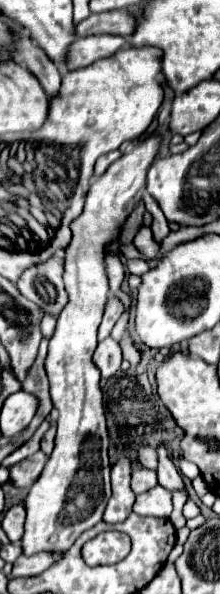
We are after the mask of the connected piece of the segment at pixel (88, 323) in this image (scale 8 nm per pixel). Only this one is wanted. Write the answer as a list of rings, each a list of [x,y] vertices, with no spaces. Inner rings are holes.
[[[154,134],[122,154],[102,176],[90,186],[84,212],[70,224],[72,240],[66,248],[64,284],[70,296],[66,308],[58,316],[56,332],[48,346],[46,372],[50,380],[50,394],[54,408],[58,408],[56,446],[42,476],[32,484],[26,504],[26,532],[22,538],[24,554],[68,550],[76,538],[102,520],[106,502],[110,498],[110,462],[108,462],[108,432],[102,406],[102,390],[98,368],[94,368],[92,354],[96,350],[96,330],[104,314],[108,298],[108,278],[104,256],[100,250],[118,238],[120,226],[142,200],[146,188],[146,172],[158,156],[162,136]]]

